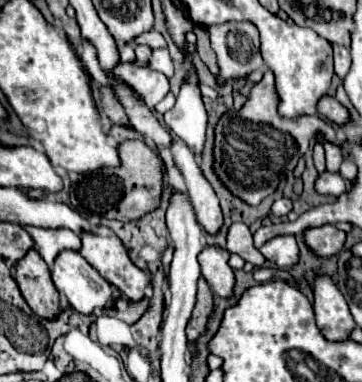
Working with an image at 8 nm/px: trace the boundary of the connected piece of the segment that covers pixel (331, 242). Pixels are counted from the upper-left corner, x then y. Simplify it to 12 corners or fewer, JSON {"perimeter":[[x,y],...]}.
{"perimeter":[[335,225],[305,231],[305,243],[327,259],[343,249],[345,233]]}

